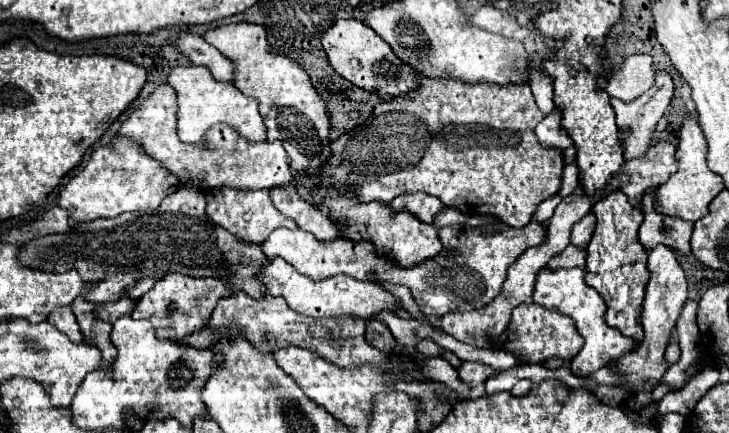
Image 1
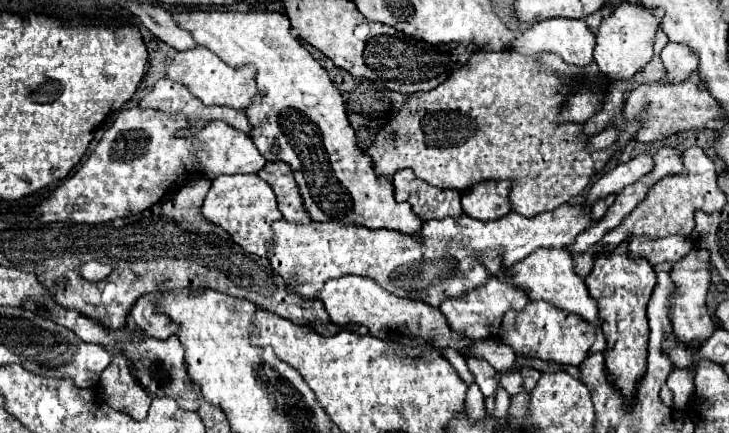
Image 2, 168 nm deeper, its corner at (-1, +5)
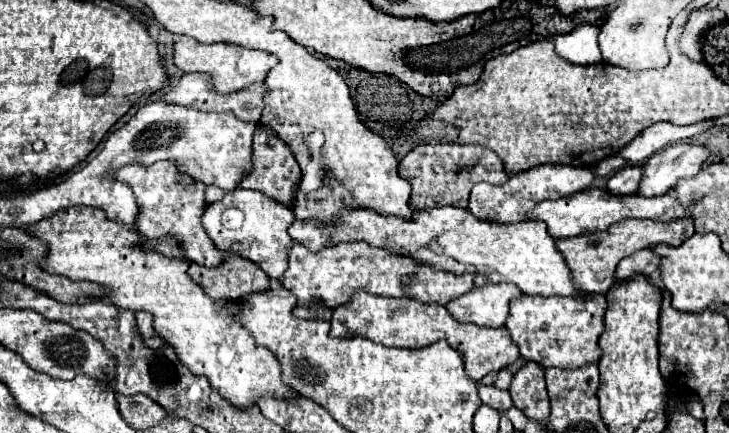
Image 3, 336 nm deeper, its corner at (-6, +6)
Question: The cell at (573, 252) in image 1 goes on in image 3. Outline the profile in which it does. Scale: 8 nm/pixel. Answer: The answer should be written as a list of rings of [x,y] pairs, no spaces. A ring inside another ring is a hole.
[[[686,142],[670,144],[658,150],[642,166],[644,176],[638,190],[640,196],[662,196],[676,184],[676,180],[696,176],[708,156],[710,150],[706,146]]]

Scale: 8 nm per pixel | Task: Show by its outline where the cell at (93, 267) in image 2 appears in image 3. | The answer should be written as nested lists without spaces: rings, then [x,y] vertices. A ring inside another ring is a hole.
[[[64,208],[64,212],[56,212],[56,216],[50,216],[48,220],[36,222],[32,226],[26,226],[26,232],[36,236],[48,246],[46,258],[40,260],[40,268],[44,268],[48,274],[60,274],[66,276],[74,282],[86,280],[94,282],[102,288],[106,288],[104,300],[120,310],[144,310],[152,314],[154,318],[154,330],[156,334],[176,350],[178,360],[192,372],[192,374],[202,374],[210,380],[212,388],[218,390],[230,404],[236,408],[250,408],[254,406],[254,396],[262,394],[276,394],[280,398],[296,396],[294,390],[290,390],[282,378],[280,378],[280,362],[268,348],[260,348],[254,344],[250,332],[238,322],[236,306],[226,300],[212,300],[210,296],[204,294],[204,290],[192,282],[192,278],[186,274],[188,266],[192,264],[186,258],[166,258],[156,252],[148,252],[140,248],[140,234],[124,224],[116,224],[114,220],[108,220],[104,212],[96,208]]]

